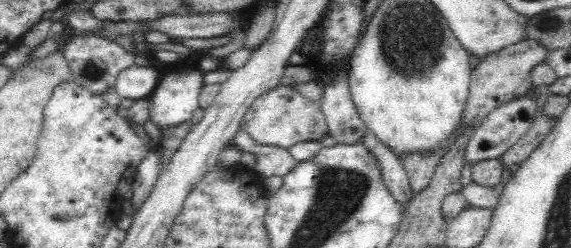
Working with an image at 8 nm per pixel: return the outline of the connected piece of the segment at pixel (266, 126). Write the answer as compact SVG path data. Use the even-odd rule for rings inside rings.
M279 85L262 93L245 112L240 130L261 145L279 145L289 149L303 141L323 140L328 134L326 117L320 106L309 101L291 85Z

